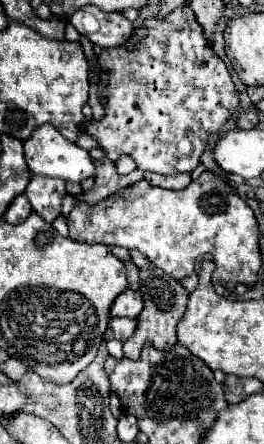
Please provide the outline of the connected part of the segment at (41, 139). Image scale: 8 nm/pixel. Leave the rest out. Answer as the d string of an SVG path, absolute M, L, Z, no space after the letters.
M40 125L40 129L36 129L30 135L30 139L24 141L24 155L26 155L26 163L28 163L28 169L32 171L32 175L58 177L64 181L82 183L86 179L94 179L94 173L96 173L96 165L94 165L92 157L88 155L88 151L78 147L72 141L66 141L52 125Z

